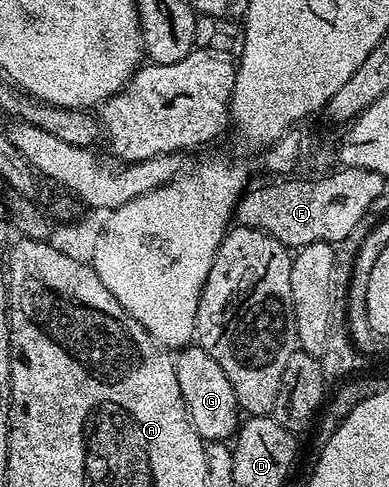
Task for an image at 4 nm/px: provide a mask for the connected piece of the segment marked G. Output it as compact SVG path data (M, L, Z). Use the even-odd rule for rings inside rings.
M190 343L173 357L175 379L179 379L179 391L183 395L183 403L187 407L187 415L202 441L228 442L239 428L239 410L235 399L235 387L227 375L223 375L223 367L207 355L200 345Z

